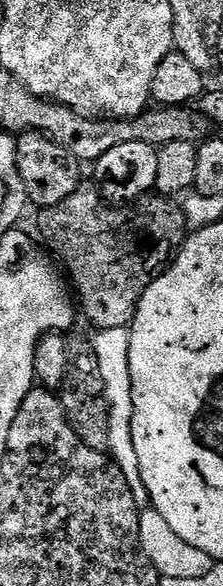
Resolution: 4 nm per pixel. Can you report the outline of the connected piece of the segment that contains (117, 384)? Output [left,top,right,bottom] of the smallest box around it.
[92,329,149,504]

